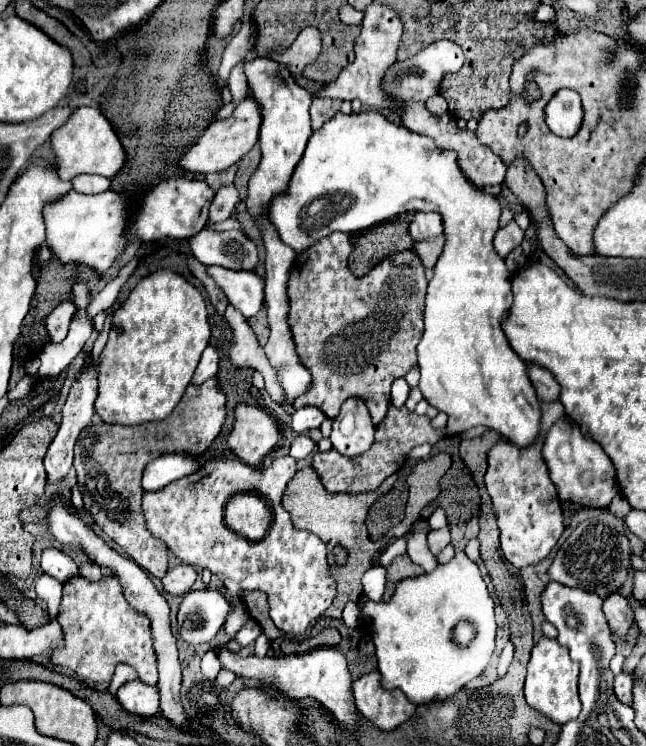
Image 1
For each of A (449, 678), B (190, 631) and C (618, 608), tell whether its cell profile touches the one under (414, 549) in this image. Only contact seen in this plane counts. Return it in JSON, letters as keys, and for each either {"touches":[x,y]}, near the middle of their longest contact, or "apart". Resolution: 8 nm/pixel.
{"A":{"touches":[432,570]},"B":"apart","C":"apart"}

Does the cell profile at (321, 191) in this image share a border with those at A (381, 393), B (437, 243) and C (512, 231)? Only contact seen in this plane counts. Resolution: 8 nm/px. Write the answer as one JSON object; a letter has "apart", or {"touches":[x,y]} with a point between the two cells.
{"A":{"touches":[423,324]},"B":{"touches":[441,251]},"C":{"touches":[494,246]}}

